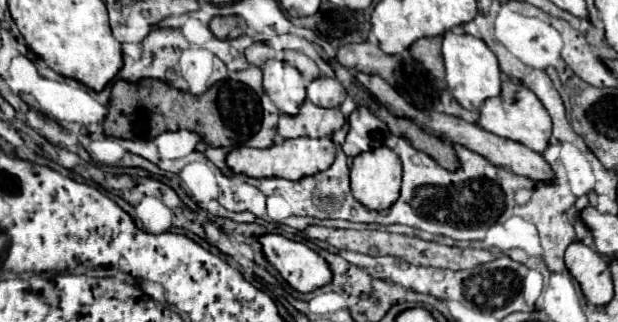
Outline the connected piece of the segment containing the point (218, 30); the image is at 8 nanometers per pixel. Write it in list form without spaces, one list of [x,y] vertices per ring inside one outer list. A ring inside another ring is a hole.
[[[215,16],[209,24],[211,32],[219,40],[229,40],[229,38],[239,38],[243,34],[249,34],[247,24],[239,16]]]

